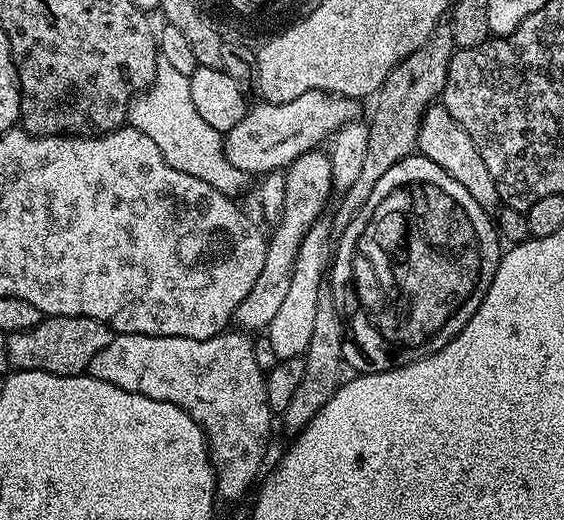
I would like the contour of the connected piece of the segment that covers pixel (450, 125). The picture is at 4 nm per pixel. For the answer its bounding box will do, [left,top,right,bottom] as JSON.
[417,103,502,211]

